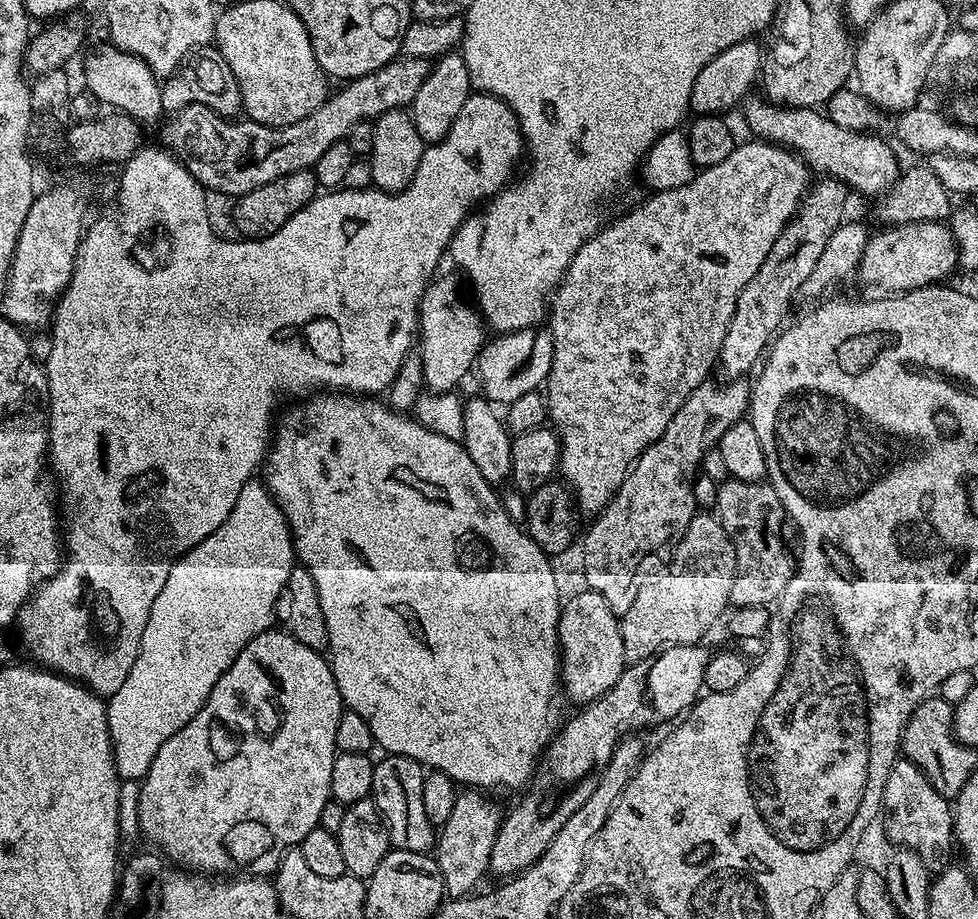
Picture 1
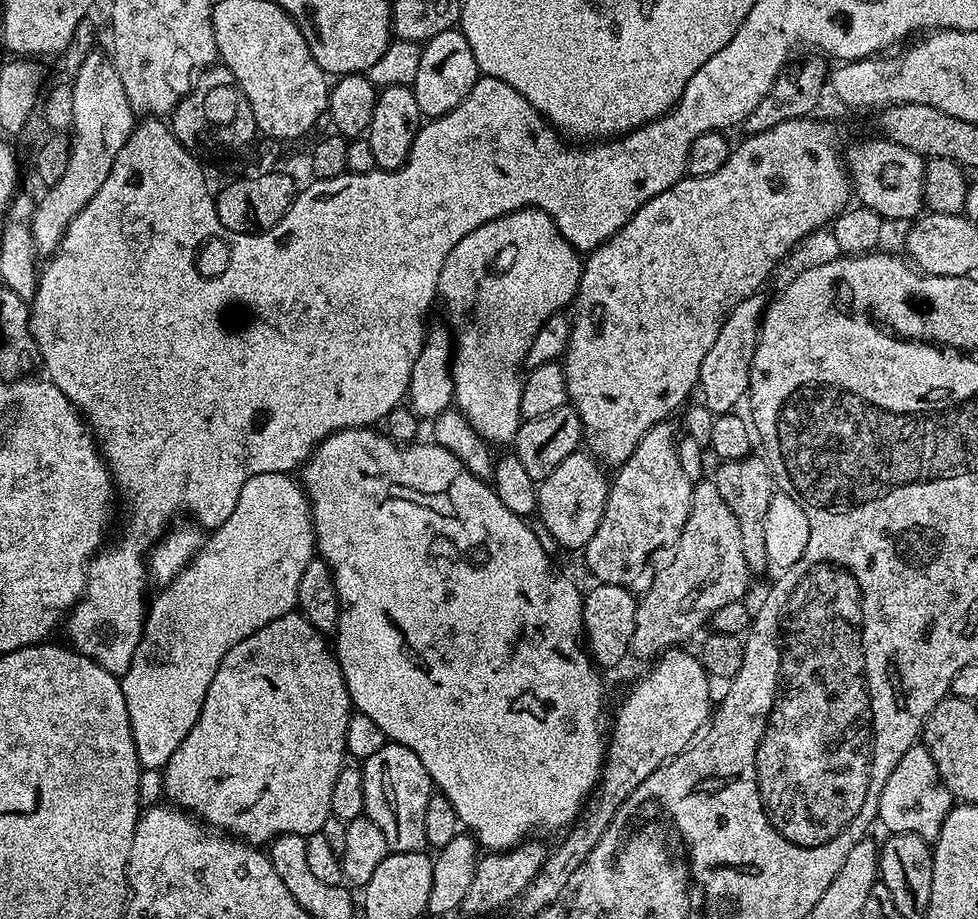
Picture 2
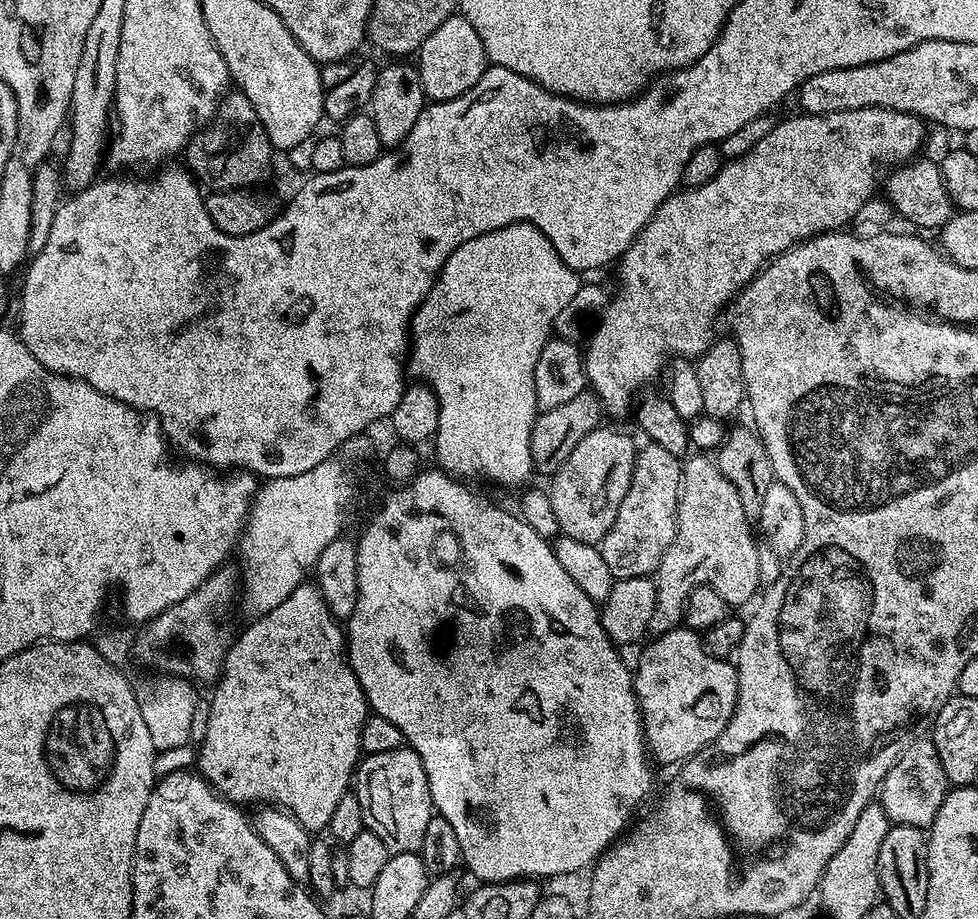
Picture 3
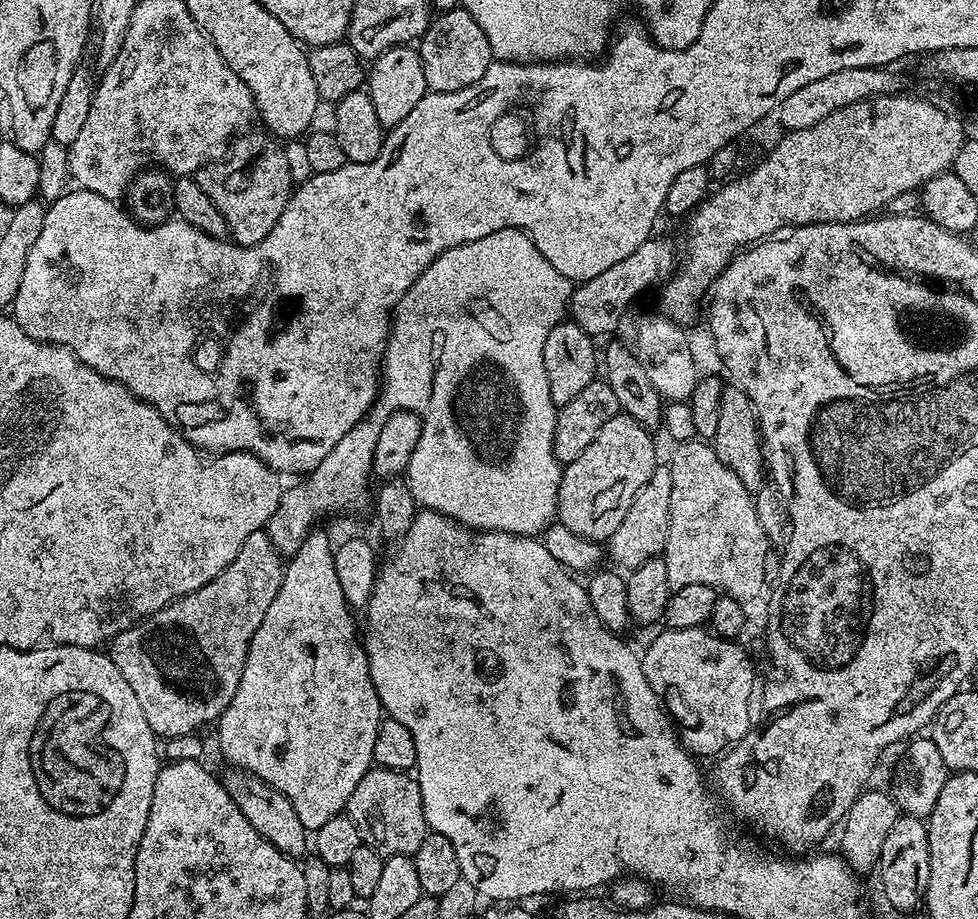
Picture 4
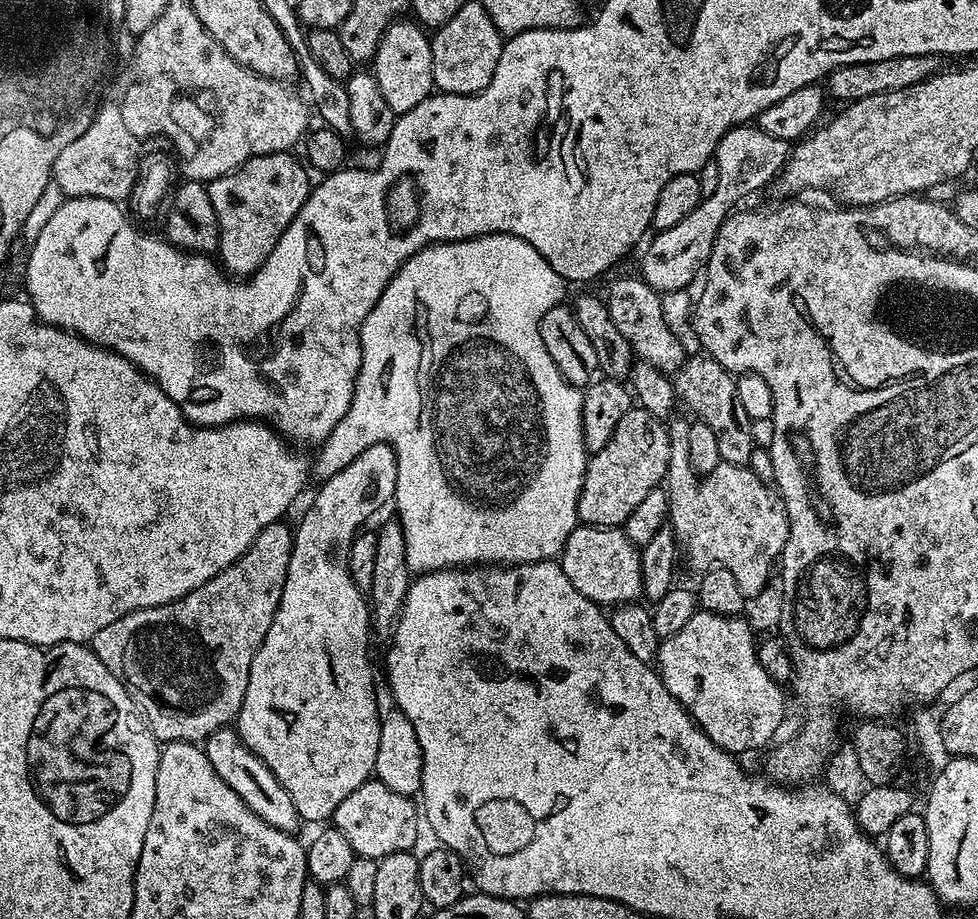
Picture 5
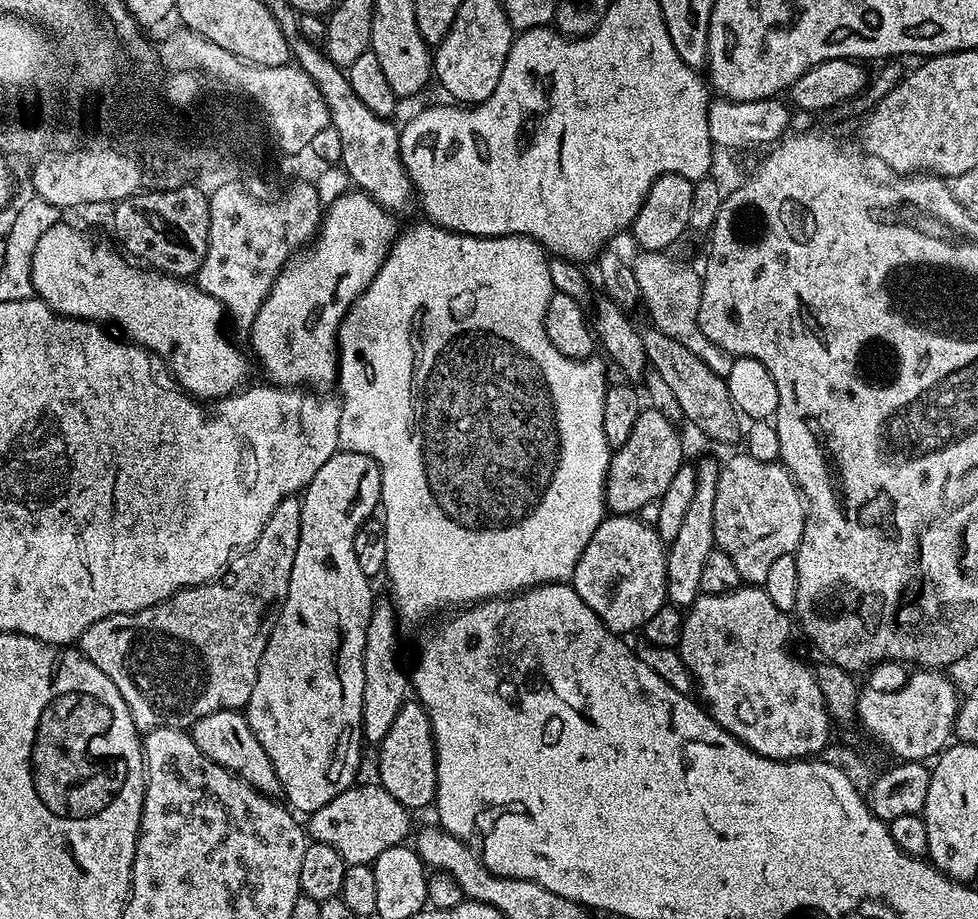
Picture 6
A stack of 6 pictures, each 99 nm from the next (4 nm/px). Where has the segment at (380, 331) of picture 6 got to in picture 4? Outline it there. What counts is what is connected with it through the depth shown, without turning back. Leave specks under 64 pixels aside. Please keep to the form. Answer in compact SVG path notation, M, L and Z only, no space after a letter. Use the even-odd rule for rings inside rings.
M503 228L486 238L466 242L446 250L418 277L412 289L400 299L394 313L394 335L389 339L382 365L382 391L374 412L383 418L393 412L407 410L419 414L424 429L418 438L418 446L406 469L406 479L413 497L425 509L441 512L469 528L493 532L513 532L519 536L539 537L553 523L556 516L556 499L560 485L561 461L552 453L552 431L556 428L557 405L548 397L548 379L542 362L542 350L546 346L546 334L565 319L566 309L572 299L573 281L567 280L546 258L527 232L519 228ZM365 418L360 421L360 423L354 426L354 430L350 430L347 434L338 441L338 446L334 446L334 450L330 450L330 454L326 454L326 458L322 458L322 462L318 462L318 466L315 468L314 471L307 473L303 478L297 479L295 481L296 484L293 488L285 487L280 494L280 505L274 510L274 514L269 518L266 531L268 533L268 537L270 538L270 542L274 547L276 547L277 552L280 553L281 557L284 558L292 558L296 556L299 552L301 546L303 545L304 540L308 537L308 533L313 531L317 527L316 520L320 520L323 518L327 512L348 512L351 510L352 507L355 506L356 503L360 500L360 492L364 492L368 488L368 476L371 477L373 475L372 470L372 455L374 454L374 450L376 449L376 439L380 436L380 424L374 422L371 424L371 419Z

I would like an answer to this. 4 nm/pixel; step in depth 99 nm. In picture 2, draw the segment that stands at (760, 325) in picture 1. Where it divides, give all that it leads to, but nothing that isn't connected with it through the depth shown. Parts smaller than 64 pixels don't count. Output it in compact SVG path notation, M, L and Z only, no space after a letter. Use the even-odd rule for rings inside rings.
M763 295L748 296L722 322L722 330L718 338L714 338L714 346L706 353L706 359L702 362L700 382L698 385L702 403L713 414L723 414L733 411L740 399L749 395L750 370L754 362L754 350L758 346L760 337L760 322L764 318L766 300Z

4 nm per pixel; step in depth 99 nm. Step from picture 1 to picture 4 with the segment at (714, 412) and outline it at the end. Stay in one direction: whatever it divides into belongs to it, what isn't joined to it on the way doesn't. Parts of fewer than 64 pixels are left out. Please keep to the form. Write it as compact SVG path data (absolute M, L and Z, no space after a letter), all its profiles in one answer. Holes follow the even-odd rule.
M658 466L650 474L650 478L632 496L630 506L626 510L626 518L618 525L618 530L606 542L606 552L612 555L617 569L635 570L646 562L657 559L666 546L666 538L670 530L670 486L672 470L668 466Z

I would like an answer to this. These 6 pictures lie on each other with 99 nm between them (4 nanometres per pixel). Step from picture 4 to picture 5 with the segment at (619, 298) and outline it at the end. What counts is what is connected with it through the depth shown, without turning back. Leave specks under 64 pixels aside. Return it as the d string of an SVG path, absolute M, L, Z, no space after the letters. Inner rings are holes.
M752 122L740 124L726 134L722 134L714 157L718 168L718 186L715 187L714 194L703 197L700 204L694 206L694 210L690 210L690 214L686 214L686 218L682 218L682 222L670 226L670 230L662 230L653 235L652 245L645 250L644 261L641 262L640 271L638 271L645 283L659 294L682 292L689 287L687 284L692 284L695 280L697 283L698 277L708 267L708 259L714 250L714 242L718 238L718 230L724 225L725 220L728 219L733 209L739 205L736 203L743 196L754 195L759 188L766 187L771 180L773 183L780 173L784 171L784 165L787 164L788 156L792 153L792 150L793 145L789 141L766 134L766 130L762 130Z

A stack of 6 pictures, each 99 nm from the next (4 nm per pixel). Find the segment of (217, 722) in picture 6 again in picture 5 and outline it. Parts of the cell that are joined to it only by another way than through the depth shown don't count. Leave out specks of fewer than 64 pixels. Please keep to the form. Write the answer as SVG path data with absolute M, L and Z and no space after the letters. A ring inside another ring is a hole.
M225 726L210 733L202 747L206 758L210 758L210 766L218 770L218 778L222 778L222 782L226 782L226 786L230 786L230 790L234 790L234 794L238 794L238 798L242 798L242 802L246 802L246 806L250 806L250 810L262 818L262 822L290 833L295 833L296 827L301 827L302 821L294 802L290 802L290 794L286 794L278 778L270 774L266 762L262 762L258 754L245 746L235 727Z

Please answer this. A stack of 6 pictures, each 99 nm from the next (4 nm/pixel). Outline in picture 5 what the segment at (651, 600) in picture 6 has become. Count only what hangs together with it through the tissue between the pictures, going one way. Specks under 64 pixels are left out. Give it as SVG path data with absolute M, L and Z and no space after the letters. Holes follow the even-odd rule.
M577 526L566 538L558 563L578 594L586 594L586 598L601 606L619 606L641 599L644 583L640 554L641 549L632 543L623 527Z

